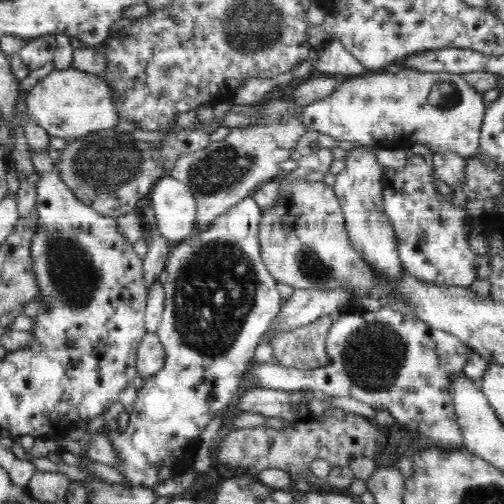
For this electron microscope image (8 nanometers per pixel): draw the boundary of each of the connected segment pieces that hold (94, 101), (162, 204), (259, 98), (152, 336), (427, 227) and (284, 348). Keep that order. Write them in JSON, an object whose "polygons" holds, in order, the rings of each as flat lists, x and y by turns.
{"polygons":[[[76,68,54,69,36,83,25,96,26,112,49,136,65,140,79,139,90,133,112,129,120,121,112,89,105,78]],[[170,173,154,184,150,194,160,235,170,242,184,240,195,233,196,200,183,182]],[[288,73,277,74,272,77,245,78,240,87,234,90,232,103,237,105,259,105,267,97,272,88,285,86,295,76]],[[146,333,137,348,137,374,142,378,151,377,165,363,166,353,157,333]],[[432,151,410,158,403,171,384,168,382,209,394,229,404,270,422,282,468,287,477,279,478,269,477,256,467,243,473,216,465,207,456,207,450,200,443,202,437,198,432,181,434,172]],[[324,315,317,321,272,336,270,344,275,361,298,370,314,370,326,366,326,337,334,321,332,315]]]}

